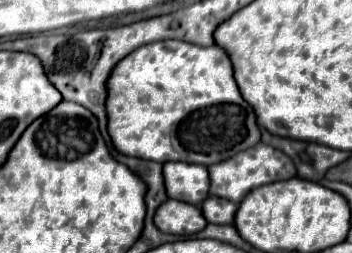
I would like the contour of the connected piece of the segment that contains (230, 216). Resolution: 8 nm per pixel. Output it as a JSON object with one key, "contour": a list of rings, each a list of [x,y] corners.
{"contour":[[[208,197],[202,203],[202,215],[208,223],[232,223],[234,221],[234,213],[236,213],[238,205],[222,199],[222,197]]]}

